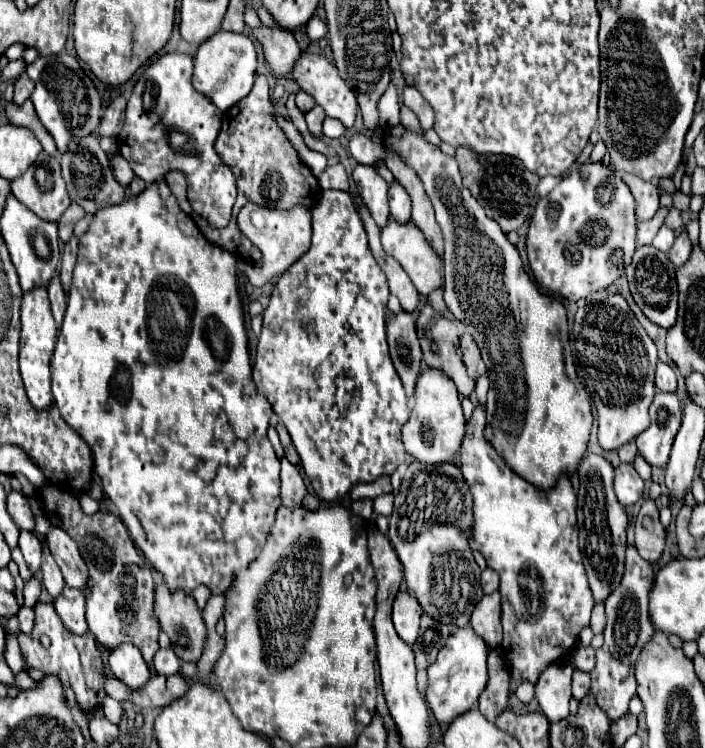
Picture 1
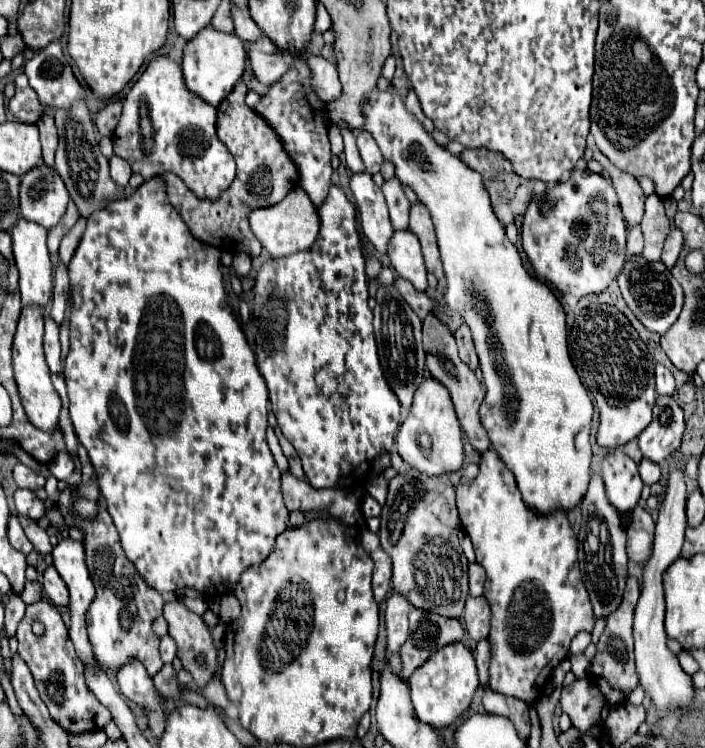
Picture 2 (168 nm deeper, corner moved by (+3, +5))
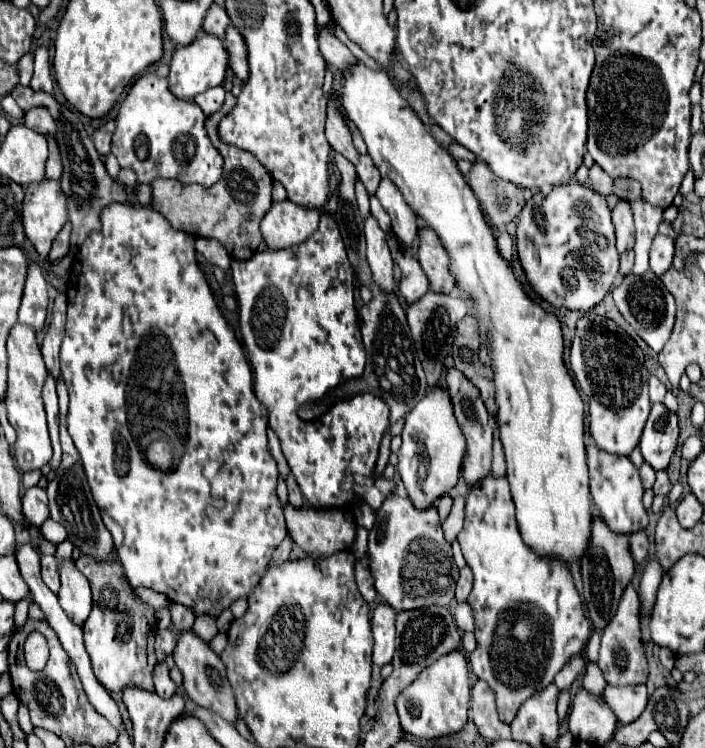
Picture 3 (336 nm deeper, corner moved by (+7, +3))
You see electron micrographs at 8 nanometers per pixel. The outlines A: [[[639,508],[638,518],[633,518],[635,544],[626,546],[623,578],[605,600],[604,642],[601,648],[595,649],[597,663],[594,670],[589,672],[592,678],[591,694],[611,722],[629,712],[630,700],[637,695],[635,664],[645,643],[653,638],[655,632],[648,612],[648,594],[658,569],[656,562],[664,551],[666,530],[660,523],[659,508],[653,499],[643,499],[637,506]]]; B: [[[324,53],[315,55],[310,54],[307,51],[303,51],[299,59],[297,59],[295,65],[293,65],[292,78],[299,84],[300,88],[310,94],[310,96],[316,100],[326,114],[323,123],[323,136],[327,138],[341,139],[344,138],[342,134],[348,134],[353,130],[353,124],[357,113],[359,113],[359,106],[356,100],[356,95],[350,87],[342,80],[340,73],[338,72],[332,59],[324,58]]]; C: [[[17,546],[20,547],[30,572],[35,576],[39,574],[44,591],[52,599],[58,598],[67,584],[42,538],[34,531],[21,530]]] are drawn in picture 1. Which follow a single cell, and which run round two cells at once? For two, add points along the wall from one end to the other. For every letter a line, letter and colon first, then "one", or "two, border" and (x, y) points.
A: two, border (635, 544), (634, 547), (637, 552), (645, 560), (655, 563)
B: two, border (326, 116), (335, 117), (348, 131)
C: two, border (44, 544), (42, 546), (39, 574)

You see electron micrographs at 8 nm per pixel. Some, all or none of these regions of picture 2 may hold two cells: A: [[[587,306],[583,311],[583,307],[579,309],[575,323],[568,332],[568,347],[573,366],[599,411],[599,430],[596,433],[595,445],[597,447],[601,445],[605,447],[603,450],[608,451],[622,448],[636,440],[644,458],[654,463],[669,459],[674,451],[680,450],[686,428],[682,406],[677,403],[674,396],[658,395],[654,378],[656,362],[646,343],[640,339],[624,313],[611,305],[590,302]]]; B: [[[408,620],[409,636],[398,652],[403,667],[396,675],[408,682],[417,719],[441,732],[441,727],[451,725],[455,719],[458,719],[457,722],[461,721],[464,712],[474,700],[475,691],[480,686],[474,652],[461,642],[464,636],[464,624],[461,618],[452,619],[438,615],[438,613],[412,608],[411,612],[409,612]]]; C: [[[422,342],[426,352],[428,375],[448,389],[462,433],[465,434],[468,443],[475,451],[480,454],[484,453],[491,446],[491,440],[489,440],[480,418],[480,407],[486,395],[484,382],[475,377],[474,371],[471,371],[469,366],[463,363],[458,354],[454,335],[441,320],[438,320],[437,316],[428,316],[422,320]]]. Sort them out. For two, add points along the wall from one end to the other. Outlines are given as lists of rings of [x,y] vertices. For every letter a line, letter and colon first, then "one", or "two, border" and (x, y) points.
A: two, border (658, 395), (651, 410), (651, 419), (636, 439)
B: two, border (460, 642), (454, 642), (439, 648), (410, 675), (408, 681)
C: one

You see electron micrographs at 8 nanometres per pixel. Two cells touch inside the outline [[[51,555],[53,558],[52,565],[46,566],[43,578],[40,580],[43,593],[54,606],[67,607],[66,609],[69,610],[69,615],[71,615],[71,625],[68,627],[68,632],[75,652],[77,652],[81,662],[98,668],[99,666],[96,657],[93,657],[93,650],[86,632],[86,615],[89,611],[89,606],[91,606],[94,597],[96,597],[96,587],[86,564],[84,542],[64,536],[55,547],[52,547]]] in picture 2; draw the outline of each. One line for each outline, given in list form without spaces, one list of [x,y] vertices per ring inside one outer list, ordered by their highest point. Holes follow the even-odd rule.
[[[64,536],[61,541],[58,541],[55,547],[52,547],[52,565],[54,569],[57,569],[62,581],[65,581],[67,589],[69,590],[69,604],[67,608],[69,615],[71,615],[71,625],[68,627],[69,637],[73,642],[75,652],[79,656],[79,659],[84,664],[91,664],[92,667],[98,668],[96,657],[93,657],[93,650],[89,643],[89,638],[86,632],[86,615],[89,611],[89,606],[96,597],[96,587],[90,577],[88,567],[86,564],[86,553],[84,548],[84,542],[80,542],[67,536]]]
[[[53,565],[46,566],[44,571],[43,578],[40,581],[45,597],[56,607],[60,605],[61,607],[67,607],[67,604],[69,604],[69,590],[65,581],[61,580],[59,572],[53,568]]]

